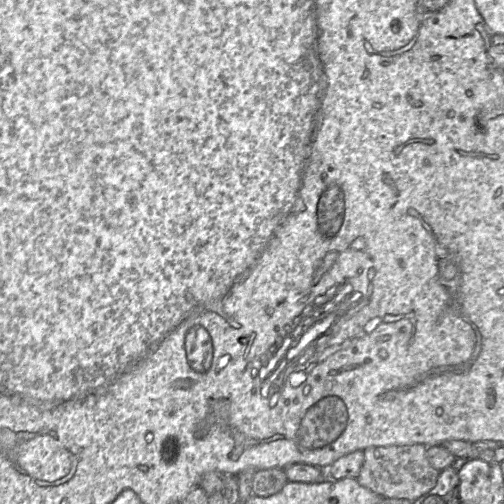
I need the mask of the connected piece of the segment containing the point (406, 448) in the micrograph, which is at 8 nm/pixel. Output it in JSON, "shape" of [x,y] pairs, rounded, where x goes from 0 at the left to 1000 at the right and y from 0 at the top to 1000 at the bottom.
{"shape":[[[839,881],[740,885],[722,891],[722,915],[708,956],[760,988],[808,990],[815,996],[849,978],[867,958],[873,935],[861,931],[845,907],[847,887]]]}

